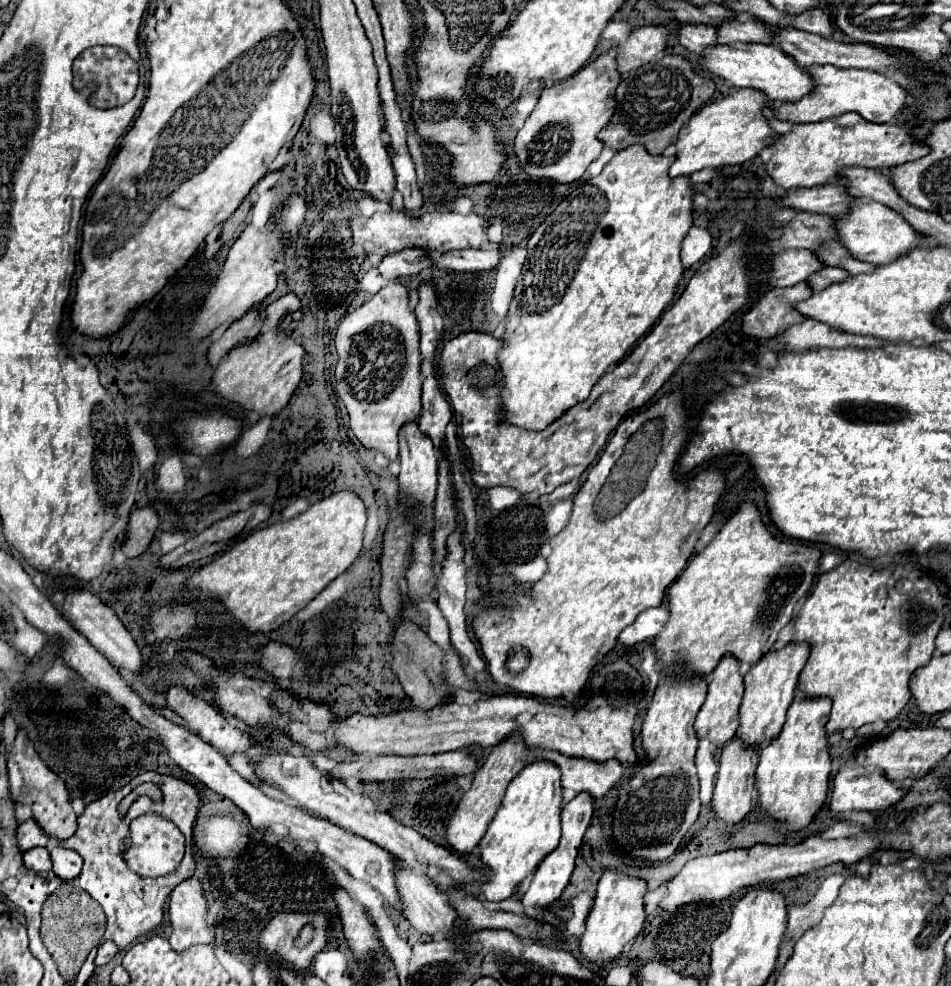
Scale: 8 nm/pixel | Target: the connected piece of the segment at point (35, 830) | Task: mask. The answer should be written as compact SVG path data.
M28 819L16 827L16 843L22 853L30 851L32 847L46 847L48 845L48 835L40 831L38 823L34 819Z

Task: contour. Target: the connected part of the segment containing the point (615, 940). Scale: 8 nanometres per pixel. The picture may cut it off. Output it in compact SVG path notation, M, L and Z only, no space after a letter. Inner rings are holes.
M606 871L598 883L598 893L594 901L594 909L588 915L586 931L580 939L582 957L598 967L608 967L610 961L618 959L624 953L624 947L640 933L644 925L644 893L646 881L630 879L626 875L616 875L614 871Z

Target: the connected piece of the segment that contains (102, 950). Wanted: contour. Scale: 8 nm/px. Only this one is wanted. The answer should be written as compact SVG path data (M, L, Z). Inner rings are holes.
M104 941L104 943L98 947L98 953L96 953L94 965L96 965L96 967L106 965L106 963L116 955L116 953L118 953L118 947L114 945L114 941Z

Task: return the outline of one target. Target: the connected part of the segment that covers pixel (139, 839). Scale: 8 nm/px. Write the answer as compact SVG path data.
M144 813L130 825L130 841L126 849L128 867L142 877L160 877L168 875L178 867L184 855L184 835L182 831L168 819L156 813Z

